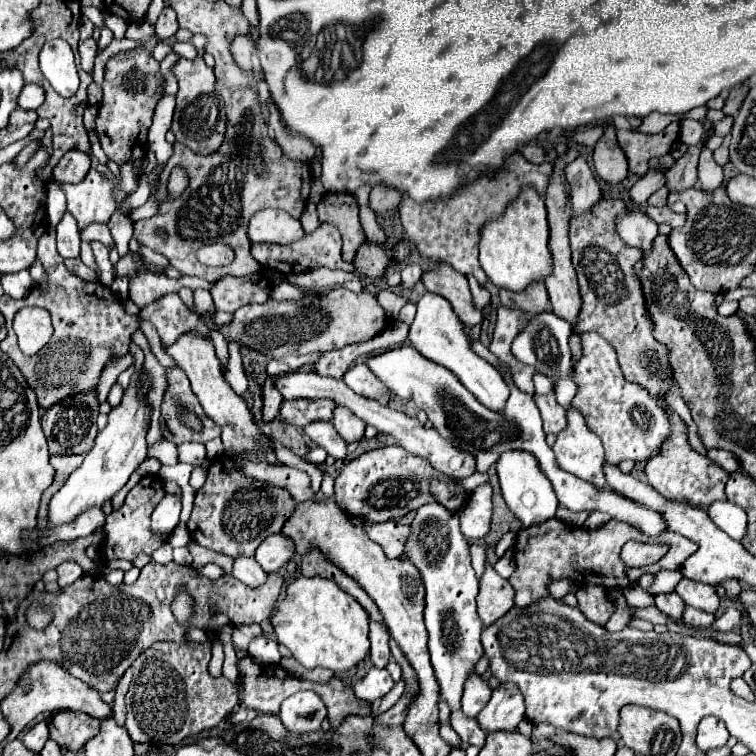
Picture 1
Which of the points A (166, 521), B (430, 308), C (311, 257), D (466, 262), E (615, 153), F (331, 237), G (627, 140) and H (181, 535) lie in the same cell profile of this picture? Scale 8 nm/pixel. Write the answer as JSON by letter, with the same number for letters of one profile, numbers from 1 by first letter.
{"A":1,"B":2,"C":3,"D":4,"E":5,"F":3,"G":6,"H":7}

